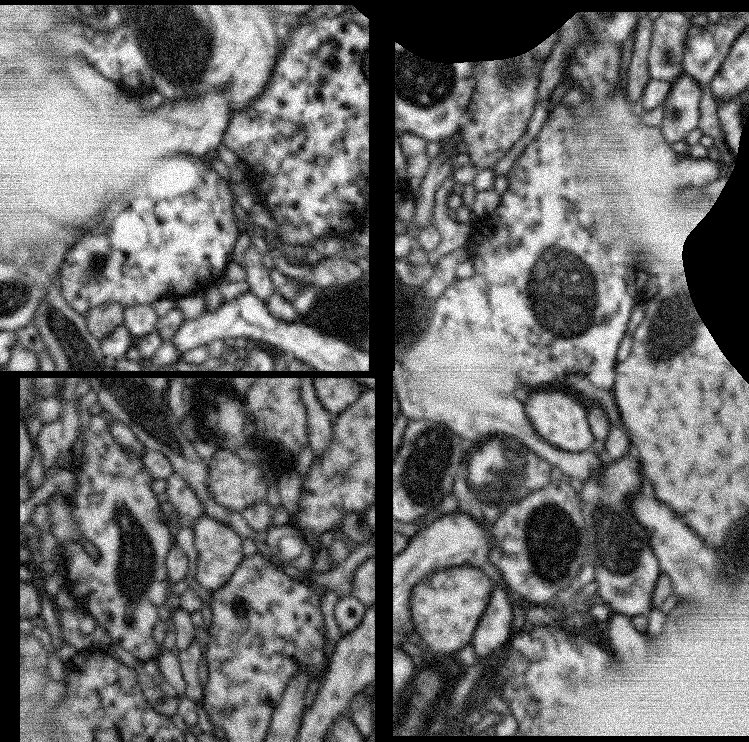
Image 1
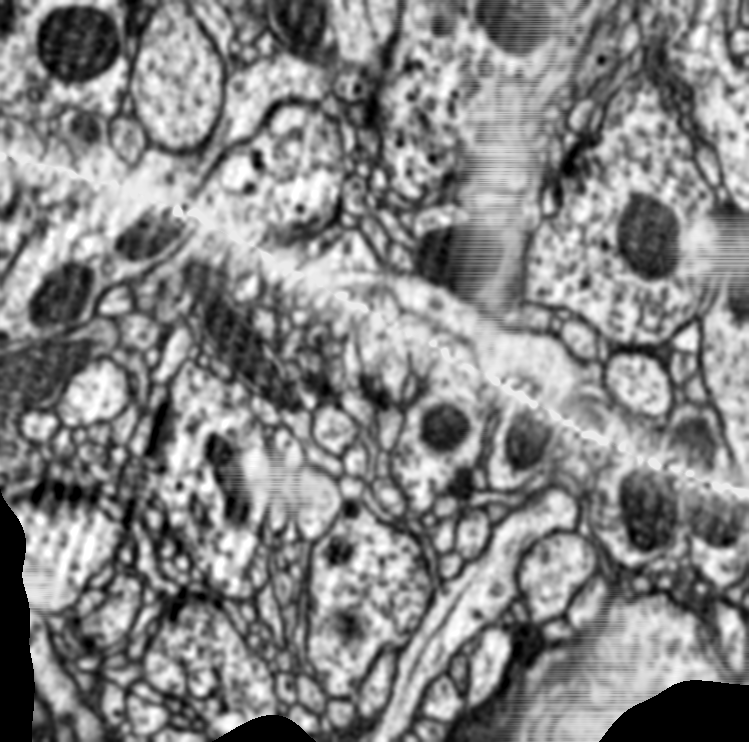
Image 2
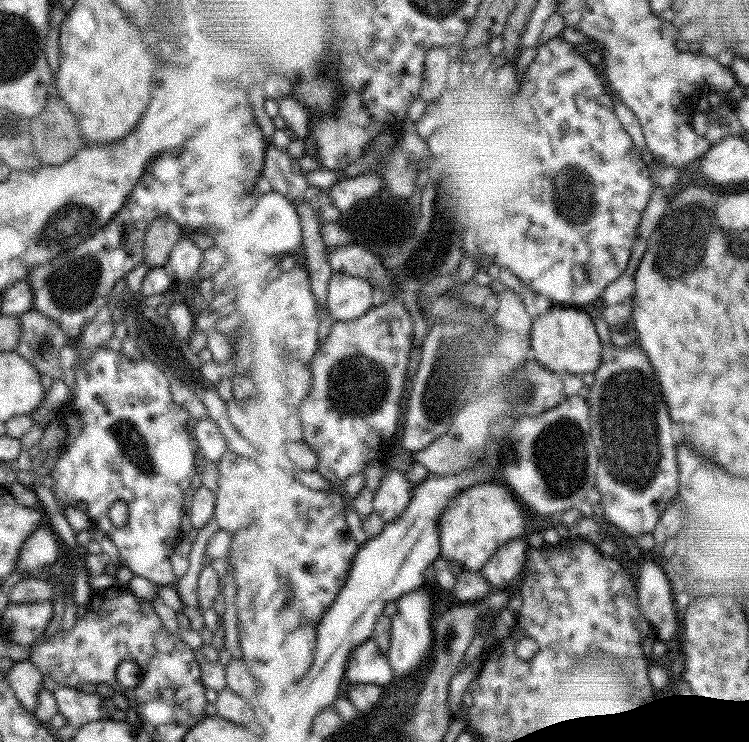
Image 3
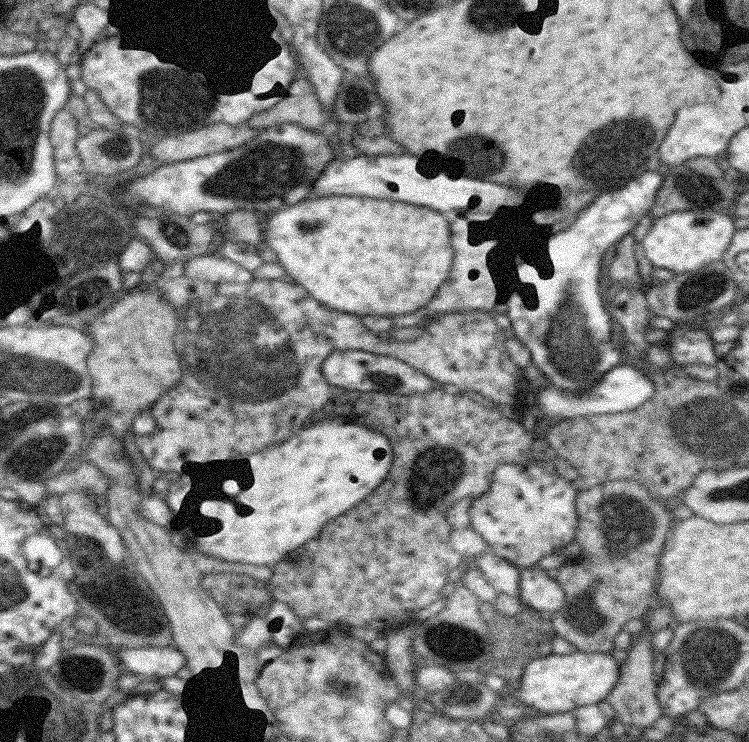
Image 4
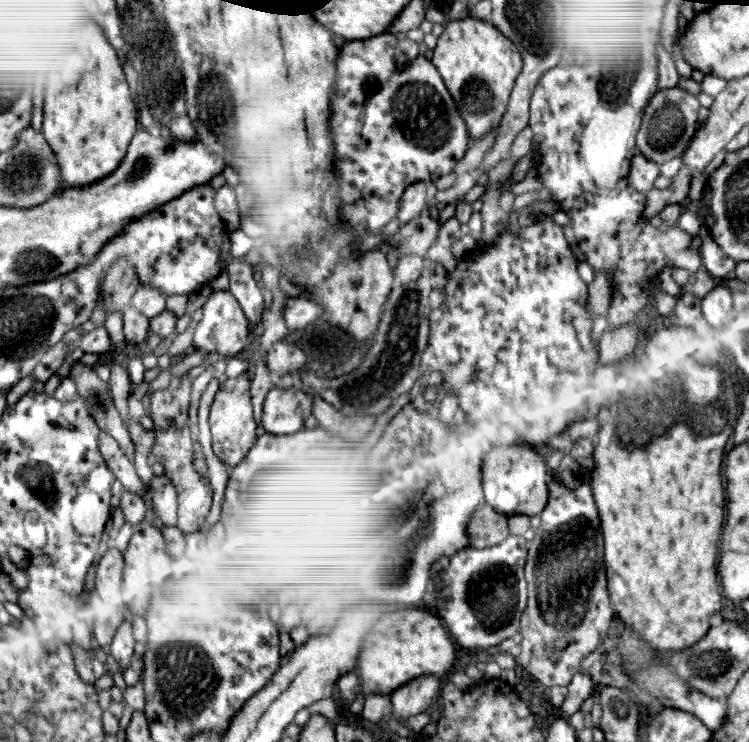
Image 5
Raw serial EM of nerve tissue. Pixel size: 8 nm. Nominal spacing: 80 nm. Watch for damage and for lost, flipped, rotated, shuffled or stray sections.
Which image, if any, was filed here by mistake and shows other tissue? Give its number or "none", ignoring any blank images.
4

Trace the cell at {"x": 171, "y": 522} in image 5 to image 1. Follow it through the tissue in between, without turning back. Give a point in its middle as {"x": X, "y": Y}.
{"x": 233, "y": 485}

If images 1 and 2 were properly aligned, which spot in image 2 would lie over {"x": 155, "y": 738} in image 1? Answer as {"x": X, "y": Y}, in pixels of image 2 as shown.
{"x": 251, "y": 683}

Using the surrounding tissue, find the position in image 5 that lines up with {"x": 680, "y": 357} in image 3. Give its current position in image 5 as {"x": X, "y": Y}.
{"x": 628, "y": 516}

